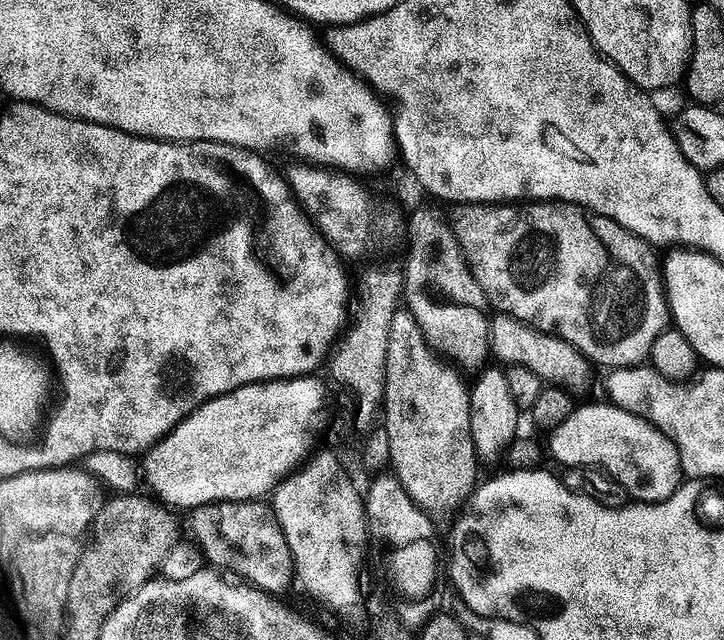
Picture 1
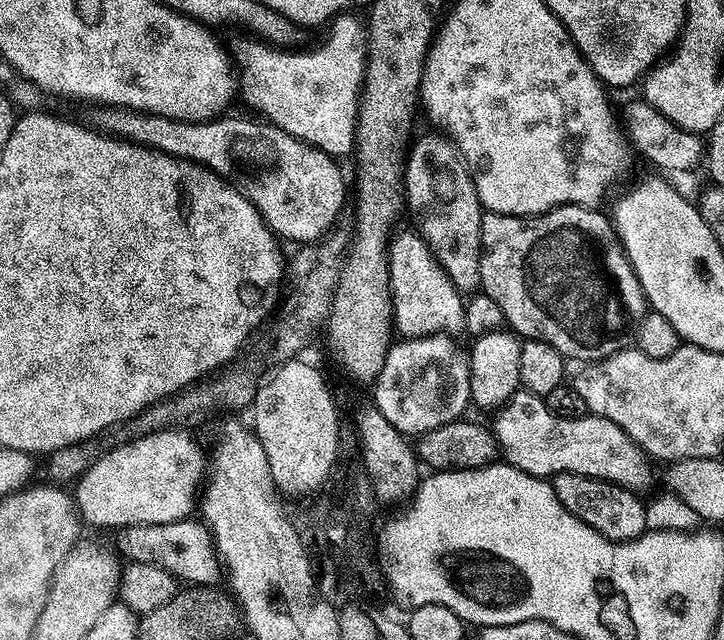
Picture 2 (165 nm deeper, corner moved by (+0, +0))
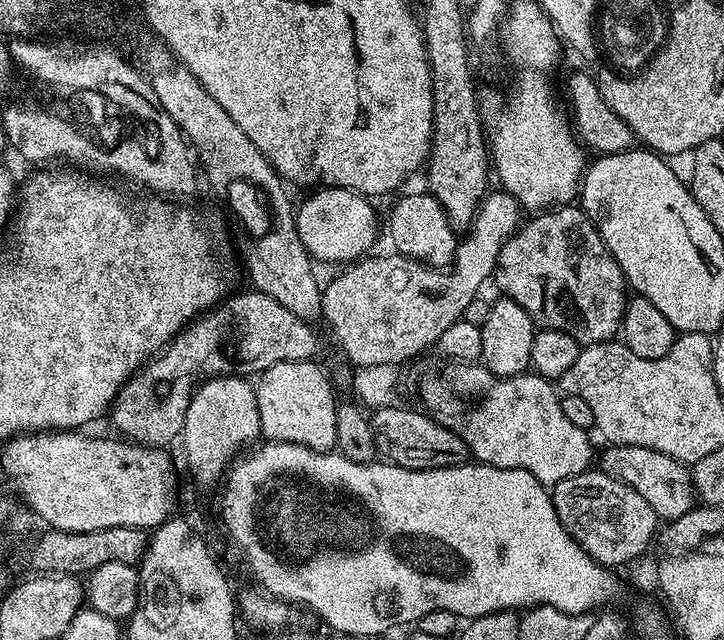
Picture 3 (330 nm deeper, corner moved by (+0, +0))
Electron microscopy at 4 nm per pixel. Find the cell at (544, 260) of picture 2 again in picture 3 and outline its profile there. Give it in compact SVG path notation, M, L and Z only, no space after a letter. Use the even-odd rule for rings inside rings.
M556 206L533 216L536 217L529 224L528 221L521 223L518 231L502 246L496 263L494 284L504 291L501 293L507 299L518 302L518 306L530 314L532 323L540 328L562 330L562 334L570 334L570 338L582 346L609 343L615 337L612 335L620 332L624 308L630 299L623 270L583 208Z

